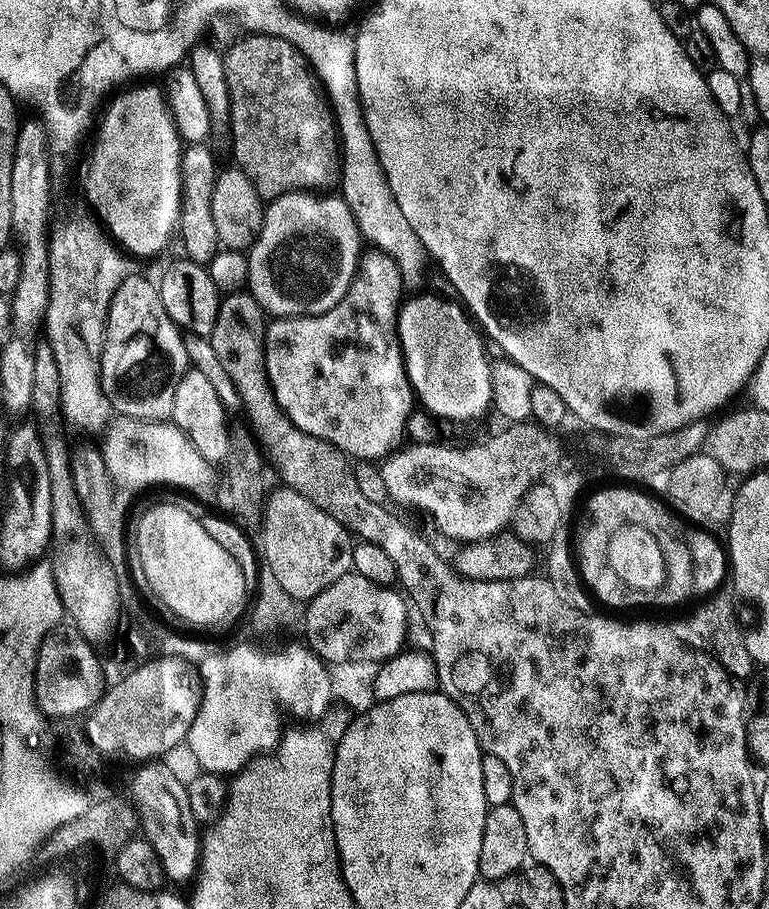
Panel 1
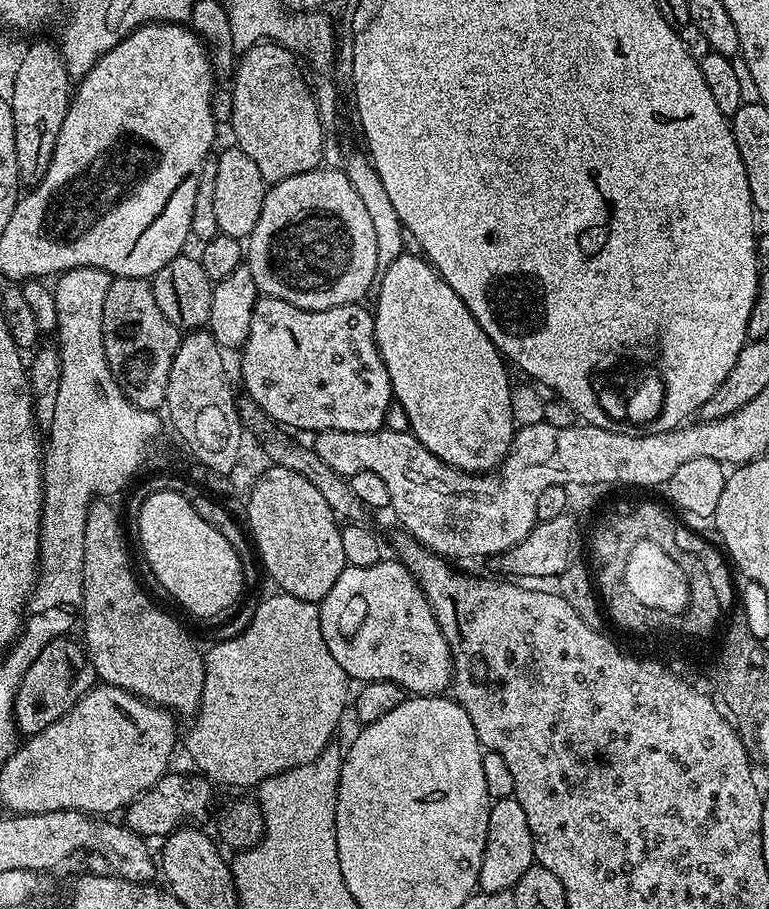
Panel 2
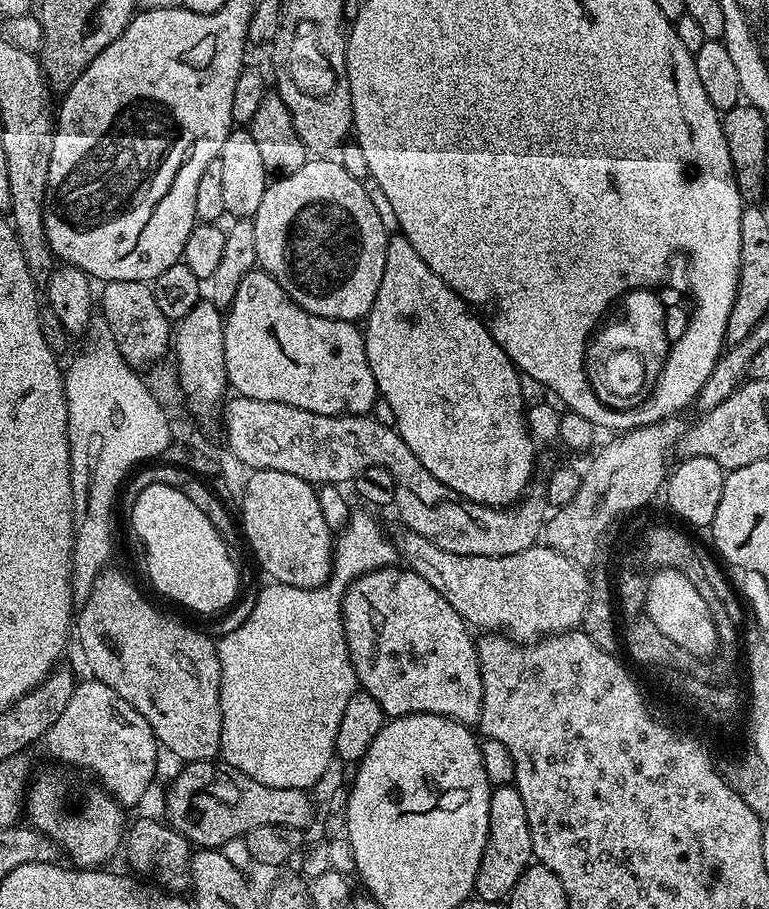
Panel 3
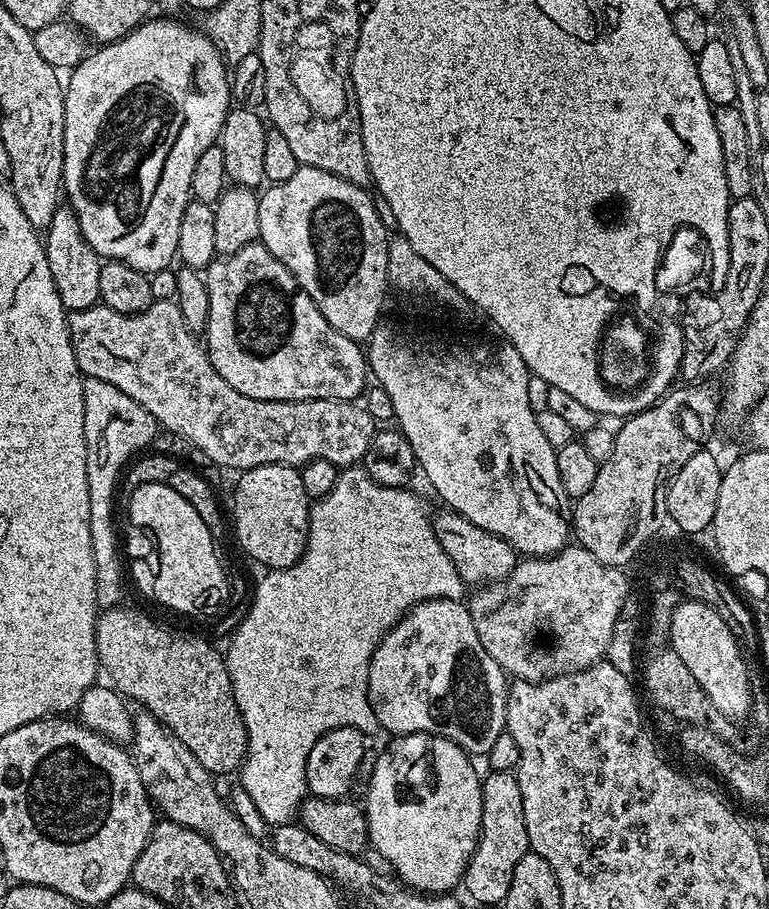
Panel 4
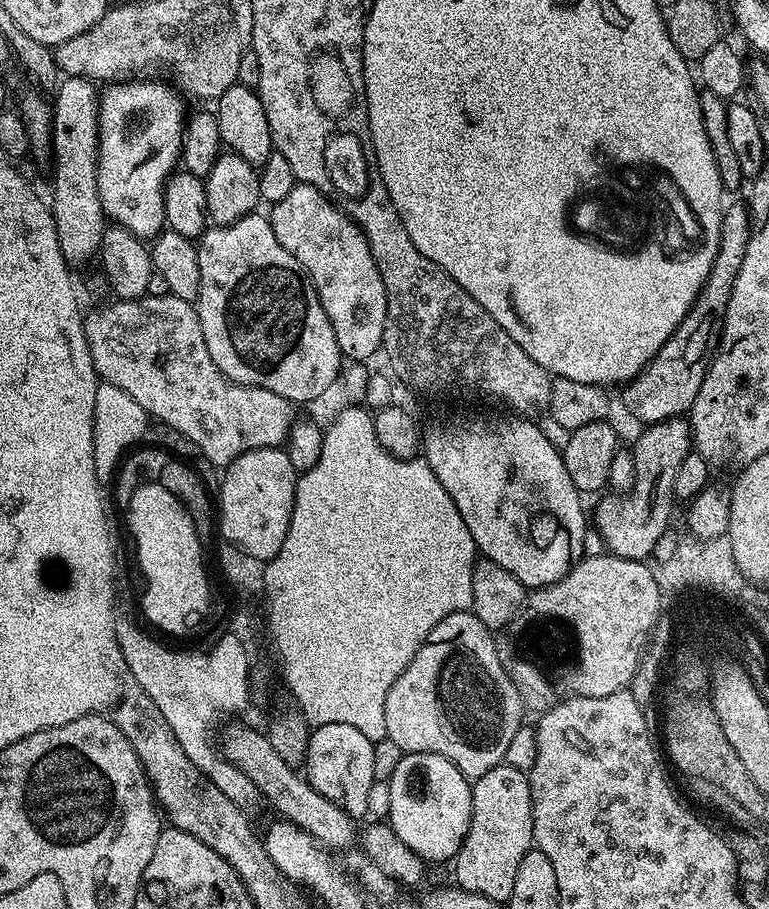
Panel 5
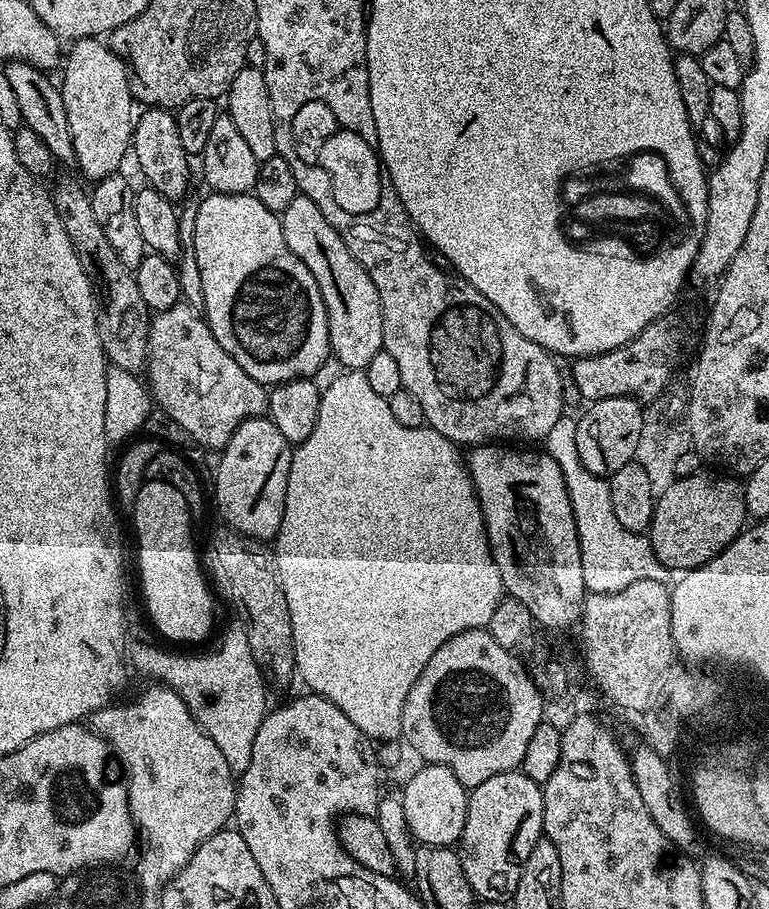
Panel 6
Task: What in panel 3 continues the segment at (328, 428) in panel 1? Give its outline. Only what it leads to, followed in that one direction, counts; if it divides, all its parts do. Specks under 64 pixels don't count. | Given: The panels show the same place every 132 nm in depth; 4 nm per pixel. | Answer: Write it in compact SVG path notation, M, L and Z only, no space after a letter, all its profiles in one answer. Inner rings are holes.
M253 270L238 282L238 294L234 294L224 316L224 345L229 385L246 398L282 402L327 416L363 416L371 413L372 404L378 398L374 374L366 358L363 331L353 321L331 320L300 308L262 270Z

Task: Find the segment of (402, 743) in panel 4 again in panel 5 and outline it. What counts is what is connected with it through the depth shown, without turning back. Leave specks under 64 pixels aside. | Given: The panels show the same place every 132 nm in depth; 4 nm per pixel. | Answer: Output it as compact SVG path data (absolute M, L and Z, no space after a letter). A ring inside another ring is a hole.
M405 752L394 769L393 776L386 783L388 789L387 823L391 824L394 834L414 850L426 862L432 860L451 861L468 833L470 818L472 817L472 784L468 777L463 776L442 754L429 752Z

